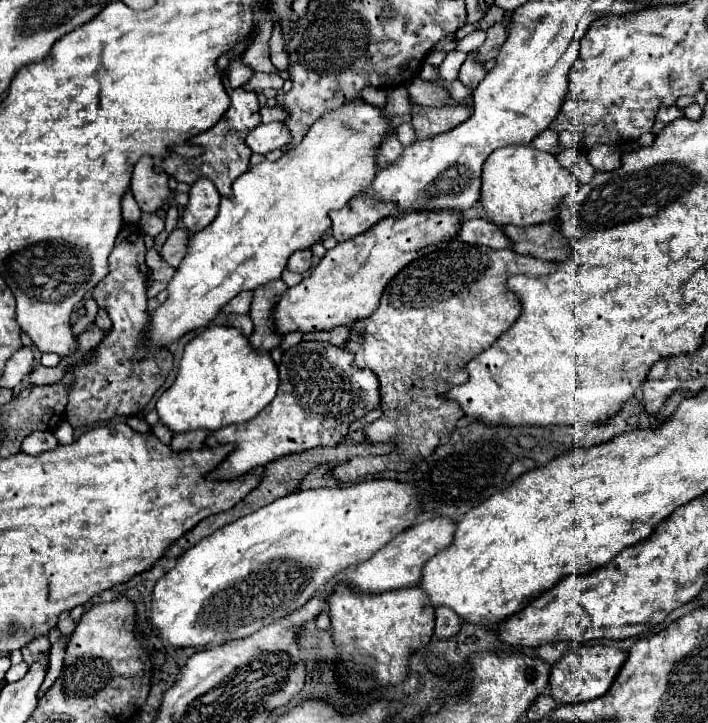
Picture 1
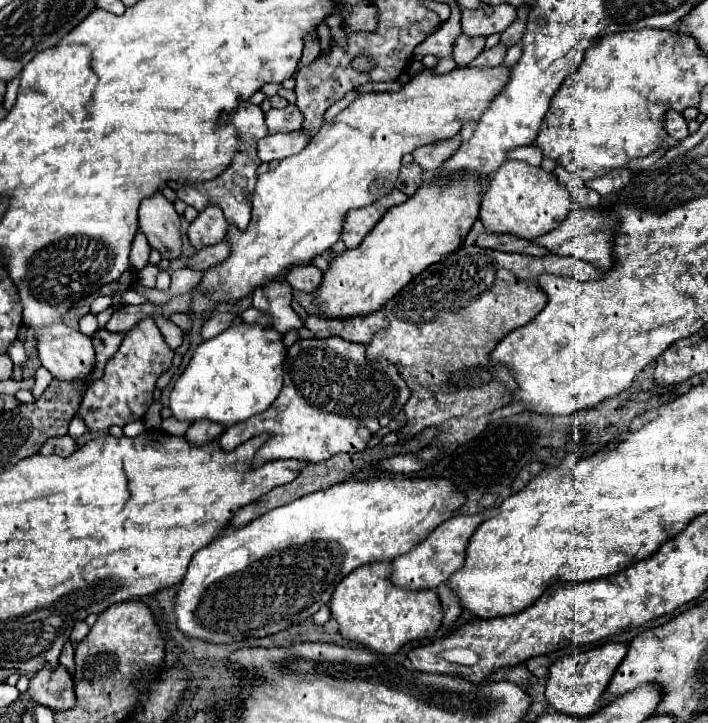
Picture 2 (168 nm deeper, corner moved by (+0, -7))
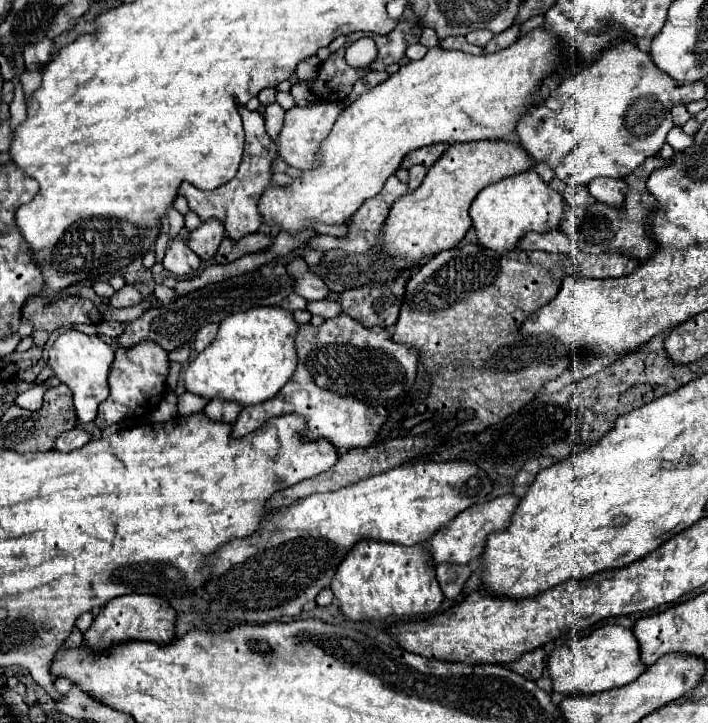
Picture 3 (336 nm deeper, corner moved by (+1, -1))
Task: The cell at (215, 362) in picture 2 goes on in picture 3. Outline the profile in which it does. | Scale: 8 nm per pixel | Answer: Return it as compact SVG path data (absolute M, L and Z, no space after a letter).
M255 307L225 317L211 345L185 369L185 389L205 399L233 401L243 407L259 405L275 397L295 371L297 355L293 337L297 327L293 315L279 307Z

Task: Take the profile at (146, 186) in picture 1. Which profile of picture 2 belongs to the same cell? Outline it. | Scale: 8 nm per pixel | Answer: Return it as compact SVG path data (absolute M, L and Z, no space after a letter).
M162 195L148 197L140 205L140 229L148 237L152 249L160 251L168 261L176 261L182 253L180 217L174 205Z

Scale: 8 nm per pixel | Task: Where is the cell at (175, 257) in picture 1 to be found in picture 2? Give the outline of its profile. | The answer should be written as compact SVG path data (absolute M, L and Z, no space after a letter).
M226 241L204 247L194 253L194 257L188 261L188 267L196 269L196 271L212 269L212 265L218 265L220 261L224 261L224 257L228 257L228 253L230 253L230 245Z

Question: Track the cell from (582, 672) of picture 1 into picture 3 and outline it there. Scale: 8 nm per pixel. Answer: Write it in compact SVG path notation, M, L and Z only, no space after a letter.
M603 625L573 645L555 649L547 667L553 691L563 695L591 695L623 687L645 671L645 667L639 667L639 645L635 643L635 635L621 625Z

